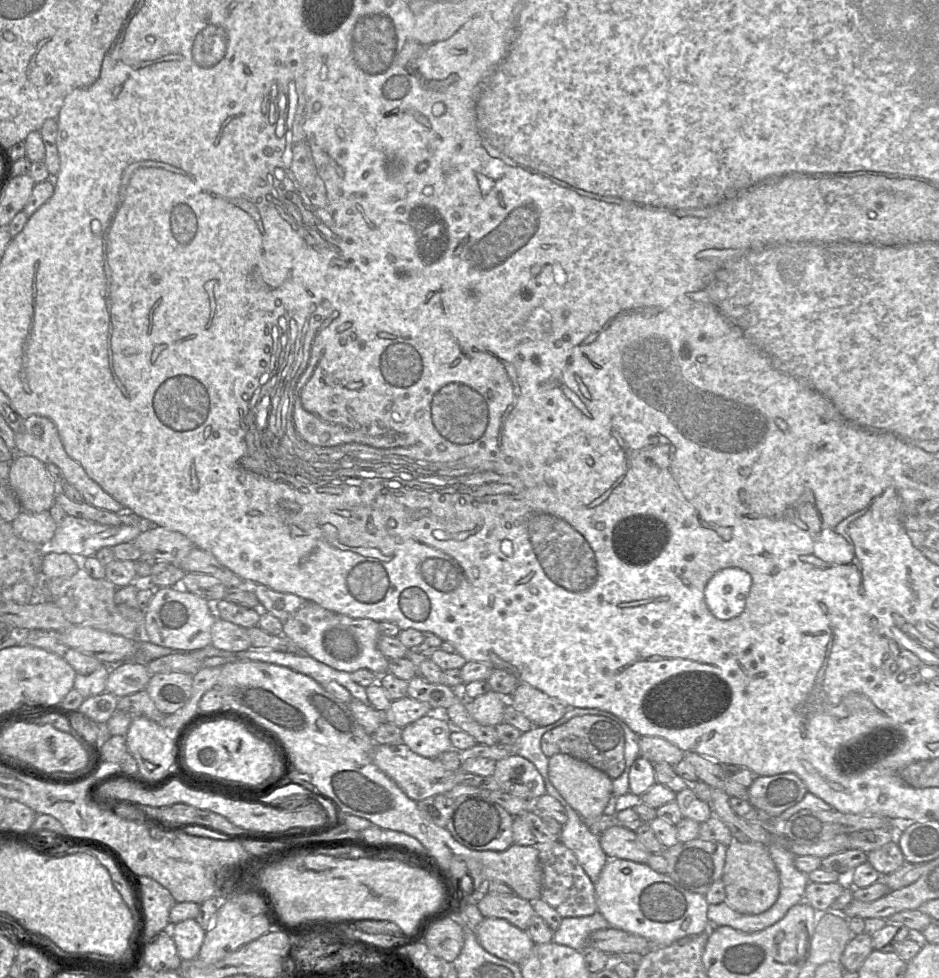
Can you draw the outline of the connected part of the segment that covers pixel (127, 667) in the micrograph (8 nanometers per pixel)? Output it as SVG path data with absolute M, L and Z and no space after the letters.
M122 662L109 666L106 691L117 697L144 690L151 677L145 663Z

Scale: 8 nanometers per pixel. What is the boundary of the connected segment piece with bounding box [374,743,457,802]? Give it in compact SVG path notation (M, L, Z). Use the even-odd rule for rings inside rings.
M376 744L374 763L391 778L400 789L416 802L430 796L444 794L456 786L456 772L445 769L436 759L413 752L406 744Z

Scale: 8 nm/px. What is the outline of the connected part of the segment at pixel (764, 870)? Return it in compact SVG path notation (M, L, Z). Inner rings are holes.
M733 840L727 847L722 876L726 891L726 903L741 914L757 915L772 907L779 896L778 870L768 848L761 843L742 843Z

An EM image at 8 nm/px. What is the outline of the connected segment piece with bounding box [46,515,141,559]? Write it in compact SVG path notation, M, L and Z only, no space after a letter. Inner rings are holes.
M66 515L46 549L84 559L103 547L132 542L140 533L134 526L109 526Z

